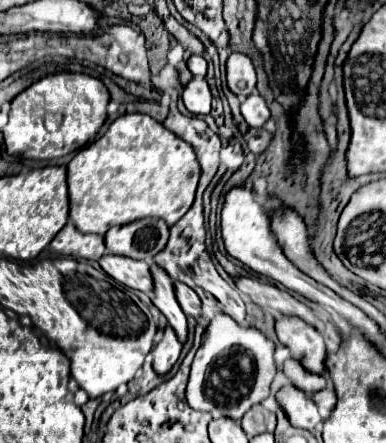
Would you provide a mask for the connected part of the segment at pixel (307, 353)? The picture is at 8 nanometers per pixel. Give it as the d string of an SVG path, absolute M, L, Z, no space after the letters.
M279 316L275 322L277 338L291 350L291 356L303 364L309 372L325 374L327 348L323 336L299 318Z

